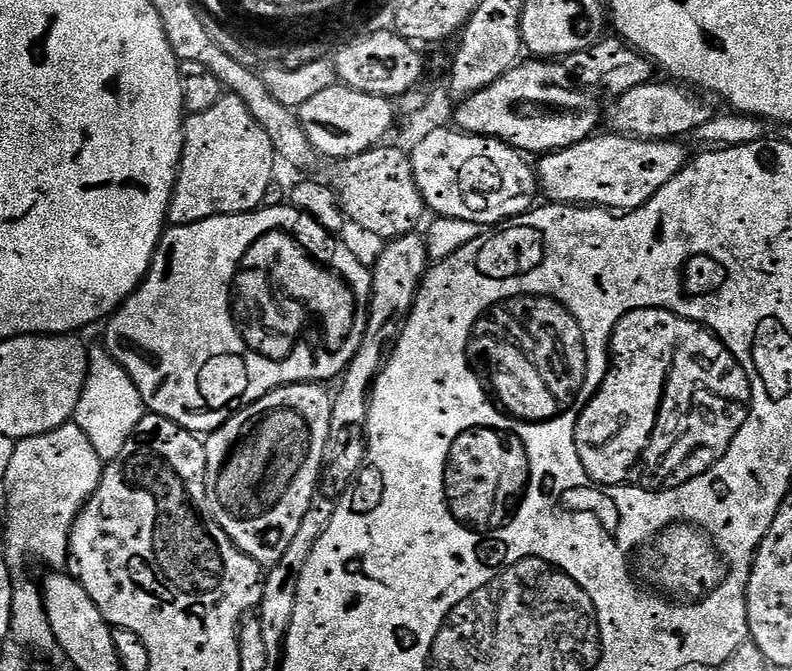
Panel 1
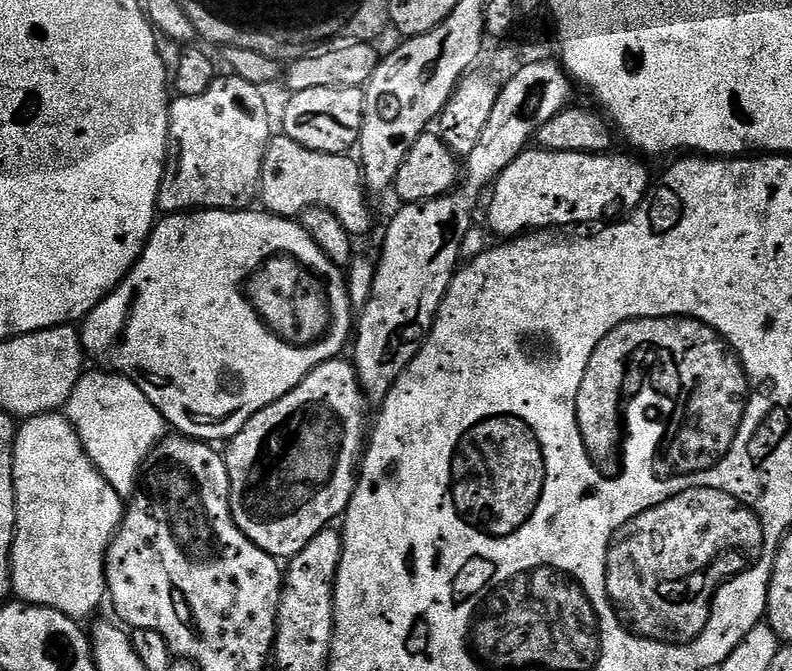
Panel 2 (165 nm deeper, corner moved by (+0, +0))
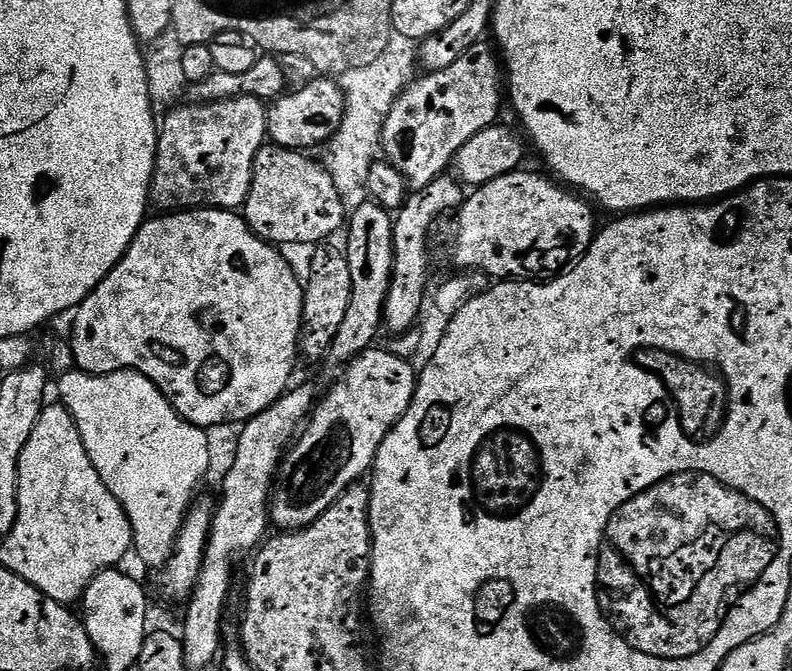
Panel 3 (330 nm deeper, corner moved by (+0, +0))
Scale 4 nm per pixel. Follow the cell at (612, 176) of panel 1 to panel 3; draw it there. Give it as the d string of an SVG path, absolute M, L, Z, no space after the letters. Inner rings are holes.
M524 171L502 174L502 178L486 182L460 205L455 213L456 264L460 267L457 269L496 276L492 278L543 282L568 271L586 254L586 250L592 245L592 237L598 231L598 223L596 224L595 218L592 217L593 205L583 195L569 190L547 175L544 177L536 172Z

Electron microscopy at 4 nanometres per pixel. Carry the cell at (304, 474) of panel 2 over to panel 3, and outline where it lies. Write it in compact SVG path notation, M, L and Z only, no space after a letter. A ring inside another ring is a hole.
M380 347L367 348L339 373L340 381L325 396L323 393L319 397L302 431L285 451L268 506L271 523L275 527L277 524L277 529L308 528L314 521L319 520L322 514L326 514L326 510L330 510L330 506L334 506L334 502L338 502L338 498L353 484L363 481L371 473L378 446L382 446L386 434L390 434L390 430L400 421L402 414L406 414L416 393L417 369L411 359L403 360L402 357Z

